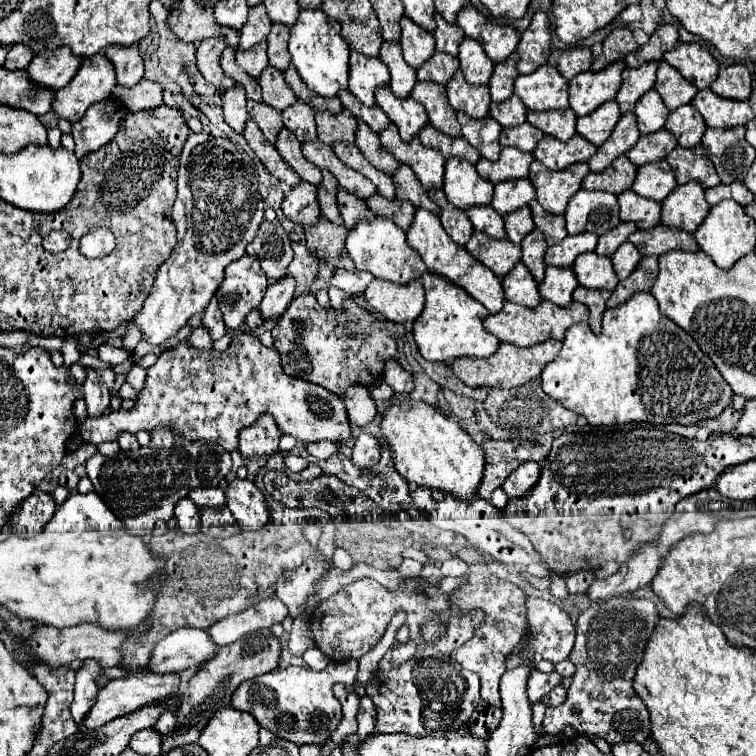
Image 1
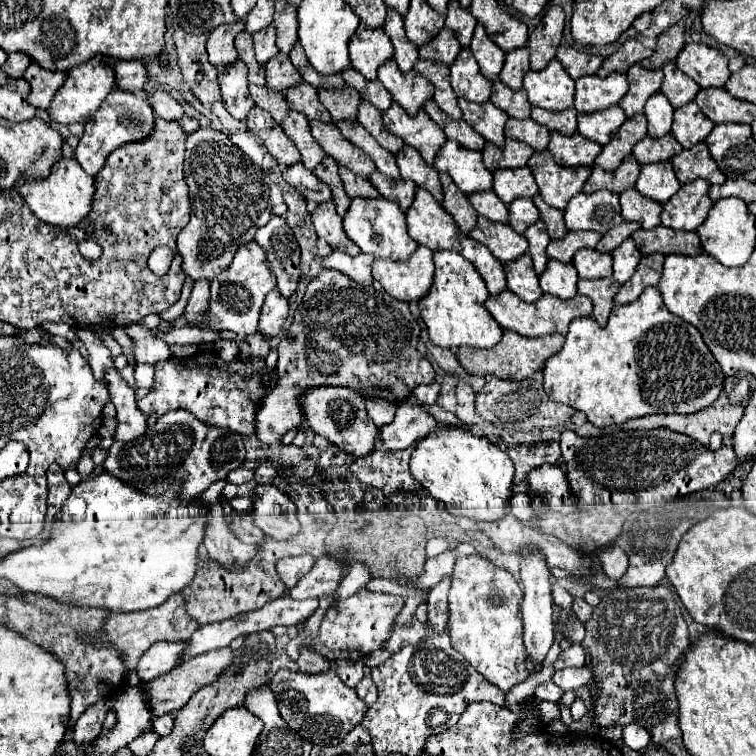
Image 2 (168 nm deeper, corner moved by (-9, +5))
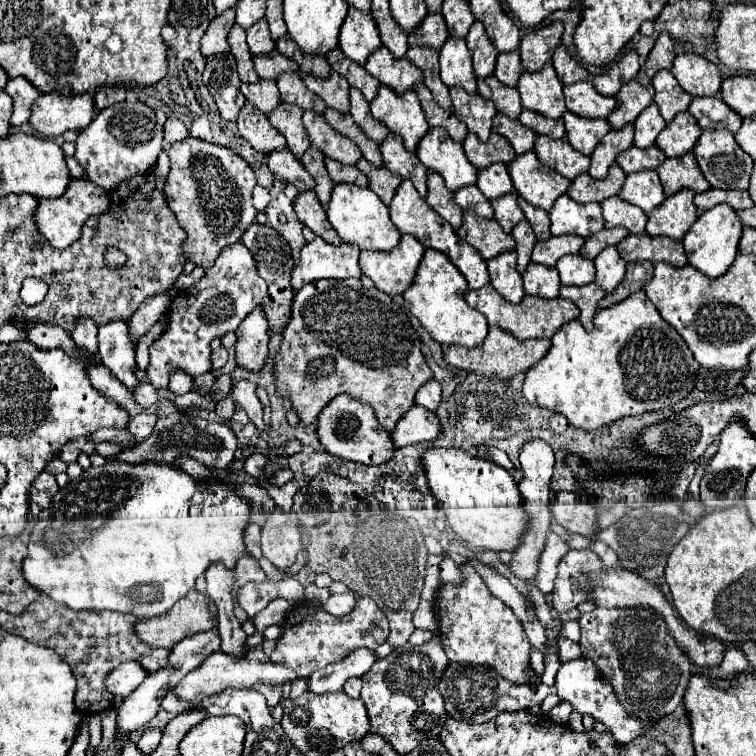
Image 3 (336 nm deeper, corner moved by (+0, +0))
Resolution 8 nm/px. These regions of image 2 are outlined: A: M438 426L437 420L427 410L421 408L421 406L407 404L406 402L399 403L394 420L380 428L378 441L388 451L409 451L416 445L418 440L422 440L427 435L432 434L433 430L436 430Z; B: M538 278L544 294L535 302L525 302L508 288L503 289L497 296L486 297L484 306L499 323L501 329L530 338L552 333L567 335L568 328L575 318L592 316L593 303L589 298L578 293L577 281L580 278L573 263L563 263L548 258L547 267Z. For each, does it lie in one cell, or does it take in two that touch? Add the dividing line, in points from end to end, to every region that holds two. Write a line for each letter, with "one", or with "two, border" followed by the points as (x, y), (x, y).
A: one
B: two, border (544, 293), (551, 293), (563, 298), (568, 298), (578, 293)

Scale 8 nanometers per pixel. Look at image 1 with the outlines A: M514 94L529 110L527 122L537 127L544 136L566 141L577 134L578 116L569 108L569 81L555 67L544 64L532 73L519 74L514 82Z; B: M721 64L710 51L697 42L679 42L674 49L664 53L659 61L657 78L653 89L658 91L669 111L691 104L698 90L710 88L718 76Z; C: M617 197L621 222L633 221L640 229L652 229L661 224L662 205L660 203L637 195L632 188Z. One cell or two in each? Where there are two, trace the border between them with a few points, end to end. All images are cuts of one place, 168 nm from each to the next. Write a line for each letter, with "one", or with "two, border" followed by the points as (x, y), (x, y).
A: two, border (568, 108), (548, 110), (529, 111)
B: two, border (663, 60), (669, 62), (698, 89)
C: one

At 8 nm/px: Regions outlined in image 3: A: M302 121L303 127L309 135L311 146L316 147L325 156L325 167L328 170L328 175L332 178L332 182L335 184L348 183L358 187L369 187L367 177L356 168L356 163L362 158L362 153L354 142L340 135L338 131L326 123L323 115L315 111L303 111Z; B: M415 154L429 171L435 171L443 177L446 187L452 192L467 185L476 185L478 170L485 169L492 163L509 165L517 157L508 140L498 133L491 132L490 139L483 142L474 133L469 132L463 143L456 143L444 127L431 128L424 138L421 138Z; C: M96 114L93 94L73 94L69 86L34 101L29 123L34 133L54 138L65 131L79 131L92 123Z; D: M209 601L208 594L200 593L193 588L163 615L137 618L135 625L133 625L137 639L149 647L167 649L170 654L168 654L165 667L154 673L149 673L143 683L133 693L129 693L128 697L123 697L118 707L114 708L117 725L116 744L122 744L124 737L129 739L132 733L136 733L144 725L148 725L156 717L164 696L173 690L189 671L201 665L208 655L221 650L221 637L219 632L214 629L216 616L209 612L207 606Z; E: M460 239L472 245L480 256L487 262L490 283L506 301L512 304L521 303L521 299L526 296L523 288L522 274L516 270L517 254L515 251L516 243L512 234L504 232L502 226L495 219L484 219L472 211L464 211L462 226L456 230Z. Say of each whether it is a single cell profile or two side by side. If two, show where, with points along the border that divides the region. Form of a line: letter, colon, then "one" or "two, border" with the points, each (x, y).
A: two, border (325, 157), (327, 156), (343, 164), (355, 166)
B: two, border (461, 143), (465, 157), (477, 170)
C: one
D: two, border (213, 628), (182, 638), (170, 651)
E: two, border (514, 250), (507, 250), (486, 261)

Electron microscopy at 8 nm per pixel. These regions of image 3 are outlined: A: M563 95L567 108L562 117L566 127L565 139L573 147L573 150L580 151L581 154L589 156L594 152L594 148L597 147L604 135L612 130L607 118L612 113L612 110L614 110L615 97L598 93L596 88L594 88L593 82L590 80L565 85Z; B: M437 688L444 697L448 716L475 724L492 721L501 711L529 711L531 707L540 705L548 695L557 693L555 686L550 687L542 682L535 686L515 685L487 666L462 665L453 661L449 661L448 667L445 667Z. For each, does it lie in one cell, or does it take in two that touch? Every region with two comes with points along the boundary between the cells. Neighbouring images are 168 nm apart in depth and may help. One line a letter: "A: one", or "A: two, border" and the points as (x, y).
A: two, border (567, 110), (579, 116), (606, 118)
B: one

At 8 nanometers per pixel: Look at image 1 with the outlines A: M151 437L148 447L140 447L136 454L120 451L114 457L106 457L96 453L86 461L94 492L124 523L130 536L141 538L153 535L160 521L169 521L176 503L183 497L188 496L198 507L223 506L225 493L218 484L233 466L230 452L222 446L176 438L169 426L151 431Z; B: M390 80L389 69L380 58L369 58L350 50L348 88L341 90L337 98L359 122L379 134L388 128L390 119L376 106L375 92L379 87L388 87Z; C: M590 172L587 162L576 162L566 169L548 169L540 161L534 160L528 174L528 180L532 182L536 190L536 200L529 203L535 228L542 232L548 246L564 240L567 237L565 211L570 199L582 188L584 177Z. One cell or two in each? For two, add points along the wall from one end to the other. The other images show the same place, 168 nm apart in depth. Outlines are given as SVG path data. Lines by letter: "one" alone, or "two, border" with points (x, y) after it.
A: two, border (217, 487), (195, 486), (187, 495)
B: two, border (347, 90), (365, 105), (375, 105)
C: two, border (536, 199), (546, 211), (563, 215)

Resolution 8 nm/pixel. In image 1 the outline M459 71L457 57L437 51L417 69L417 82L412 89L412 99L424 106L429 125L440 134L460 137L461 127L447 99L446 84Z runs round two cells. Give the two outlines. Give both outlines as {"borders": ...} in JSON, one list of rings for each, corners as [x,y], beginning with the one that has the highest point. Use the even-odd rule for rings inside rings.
{"borders":[[[[436,50],[423,67],[417,69],[417,82],[433,82],[446,86],[456,71],[459,71],[457,57]]],[[[416,82],[411,93],[412,99],[424,106],[429,125],[440,134],[449,137],[460,137],[461,127],[454,111],[447,99],[446,86],[433,82]]]]}

